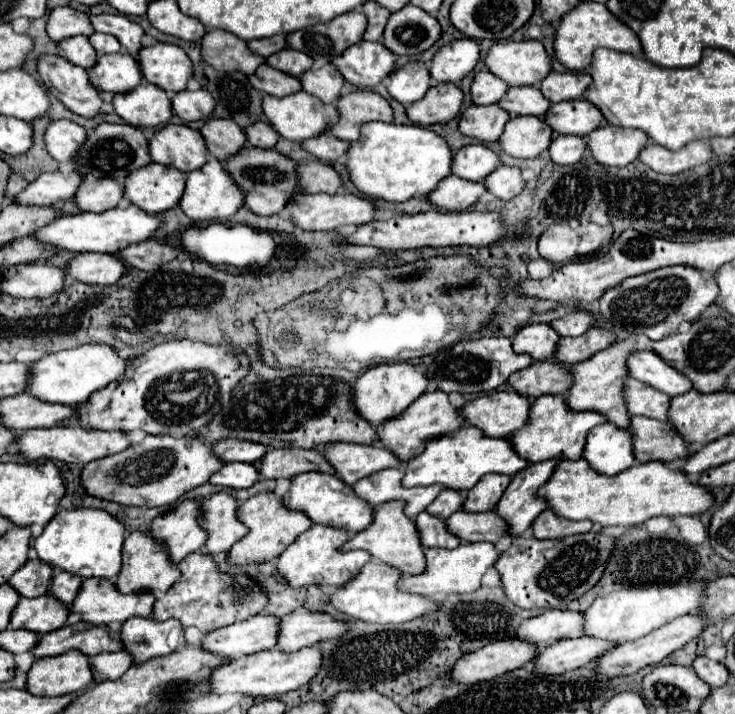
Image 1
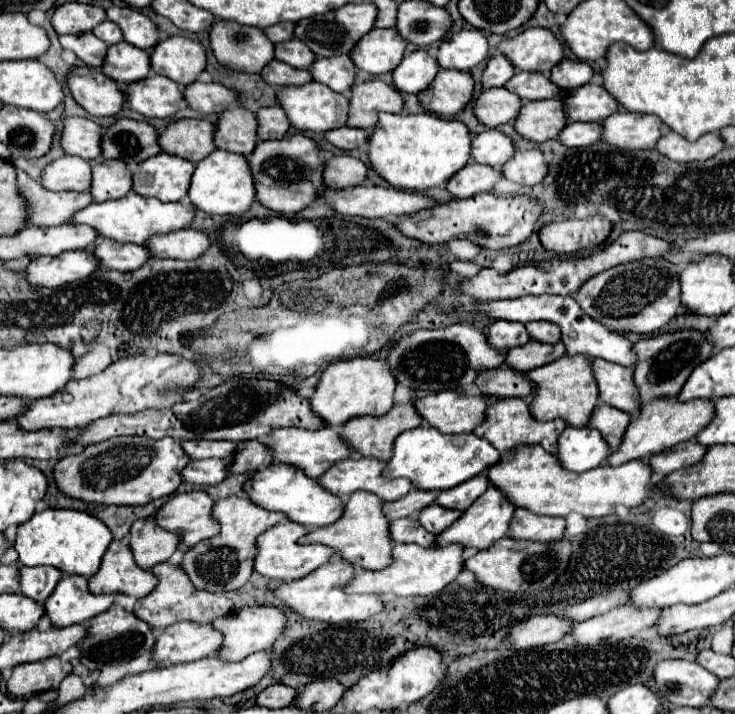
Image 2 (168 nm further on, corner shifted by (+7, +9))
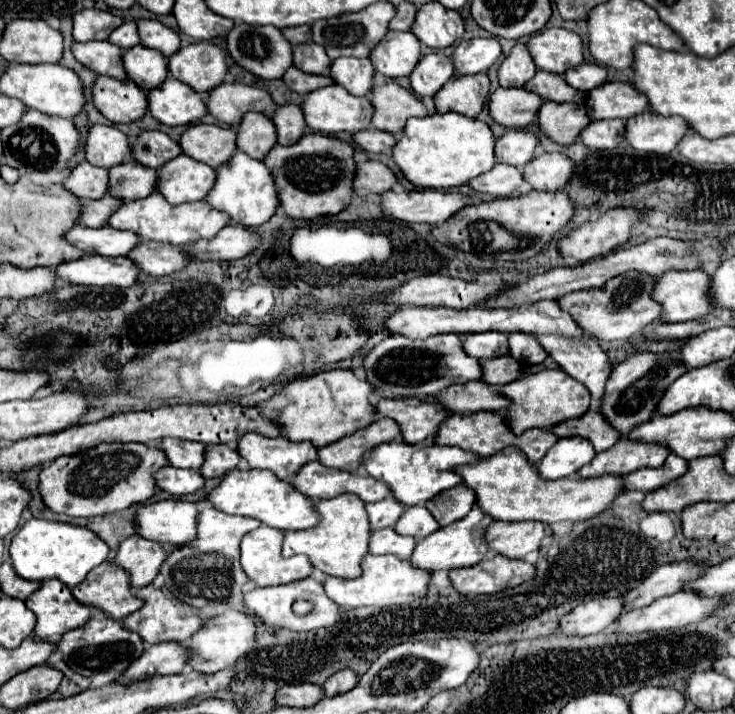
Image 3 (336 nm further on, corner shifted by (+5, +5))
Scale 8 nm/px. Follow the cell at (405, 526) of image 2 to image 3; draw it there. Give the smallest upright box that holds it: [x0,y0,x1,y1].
[369,527,415,559]

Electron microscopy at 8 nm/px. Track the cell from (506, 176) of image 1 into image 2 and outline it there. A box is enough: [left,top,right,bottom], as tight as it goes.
[501,149,547,185]

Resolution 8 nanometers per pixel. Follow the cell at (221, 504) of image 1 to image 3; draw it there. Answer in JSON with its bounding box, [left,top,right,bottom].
[135,499,197,547]

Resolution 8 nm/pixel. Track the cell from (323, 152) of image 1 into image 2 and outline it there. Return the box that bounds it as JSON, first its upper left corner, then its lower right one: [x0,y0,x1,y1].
[325,127,367,151]

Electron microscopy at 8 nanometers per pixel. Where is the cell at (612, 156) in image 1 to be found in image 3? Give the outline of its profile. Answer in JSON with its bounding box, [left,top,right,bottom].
[625,109,691,153]

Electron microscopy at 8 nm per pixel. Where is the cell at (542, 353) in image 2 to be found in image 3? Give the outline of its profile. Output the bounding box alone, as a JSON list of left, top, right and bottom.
[479,355,525,387]

